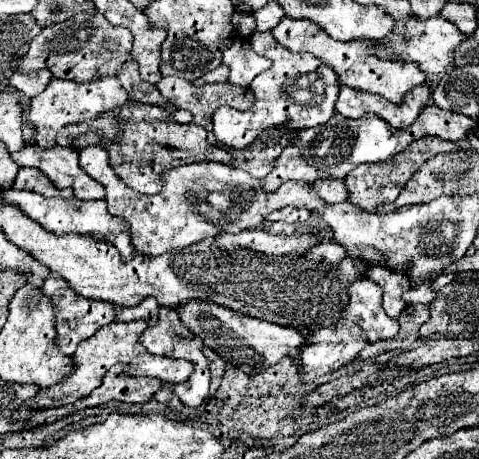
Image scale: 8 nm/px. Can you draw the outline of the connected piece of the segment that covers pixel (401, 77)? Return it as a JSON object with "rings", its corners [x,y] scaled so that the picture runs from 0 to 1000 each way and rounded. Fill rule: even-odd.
{"rings":[[[593,35],[585,44],[585,52],[568,65],[568,74],[601,109],[647,113],[647,118],[664,122],[676,139],[697,148],[710,183],[731,187],[739,196],[764,196],[777,205],[793,205],[823,227],[835,227],[848,200],[856,200],[864,187],[873,187],[889,174],[889,161],[873,148],[873,139],[839,135],[839,131],[797,131],[797,126],[772,118],[768,105],[781,96],[777,87],[706,92],[706,87],[689,83],[681,70],[672,70],[672,61],[664,61],[664,52],[656,52],[651,44],[614,44],[614,39]]]}

